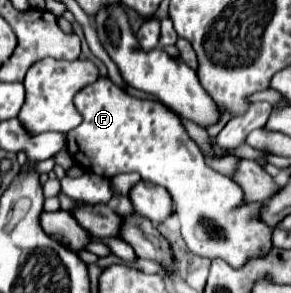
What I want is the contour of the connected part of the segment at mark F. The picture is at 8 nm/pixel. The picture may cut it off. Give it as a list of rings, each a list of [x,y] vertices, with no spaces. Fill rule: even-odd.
[[[100,75],[94,83],[86,85],[84,91],[76,93],[74,105],[82,115],[82,123],[68,133],[68,153],[72,155],[74,163],[108,179],[118,173],[135,171],[142,177],[142,181],[150,181],[166,187],[176,205],[176,215],[182,225],[182,239],[186,241],[192,253],[208,259],[220,257],[232,267],[240,269],[248,261],[266,257],[272,251],[274,227],[264,223],[260,217],[264,203],[246,201],[244,191],[232,179],[210,169],[204,161],[202,149],[196,145],[196,141],[190,139],[180,117],[172,109],[168,109],[164,103],[152,101],[152,99],[136,99],[128,95],[122,87],[118,87],[110,77]],[[206,223],[212,227],[212,231],[206,229]]]

